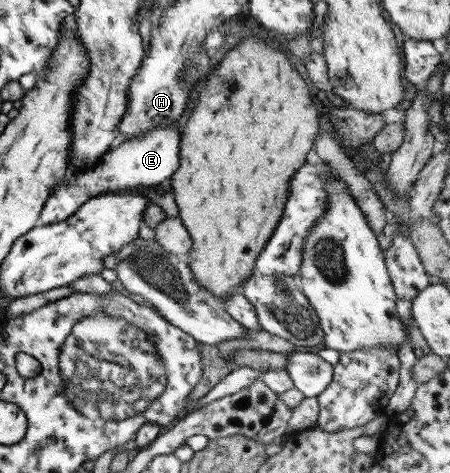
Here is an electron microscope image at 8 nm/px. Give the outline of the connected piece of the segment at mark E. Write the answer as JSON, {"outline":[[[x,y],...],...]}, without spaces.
{"outline":[[[176,125],[170,127],[155,127],[141,137],[124,139],[119,144],[109,147],[109,151],[101,157],[99,163],[85,171],[69,171],[68,183],[56,186],[52,195],[45,199],[39,212],[37,225],[59,223],[73,215],[79,206],[89,198],[101,194],[119,193],[133,187],[157,186],[169,179],[177,169],[177,147],[179,147],[179,132]]]}

